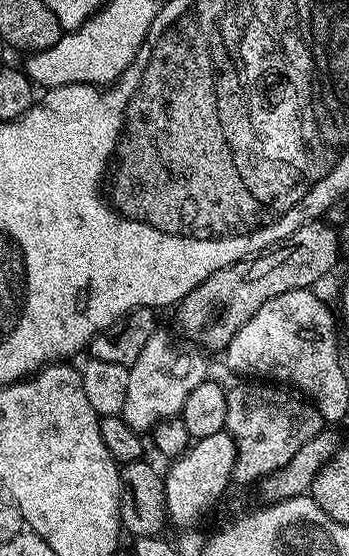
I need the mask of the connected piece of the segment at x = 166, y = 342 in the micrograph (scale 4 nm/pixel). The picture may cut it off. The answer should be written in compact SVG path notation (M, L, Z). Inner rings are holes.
M157 330L153 338L149 338L145 350L141 350L137 362L129 368L129 386L125 390L125 406L121 415L137 433L150 433L159 420L179 416L185 406L185 398L189 398L201 382L209 379L208 357L198 347L176 340L169 333Z

